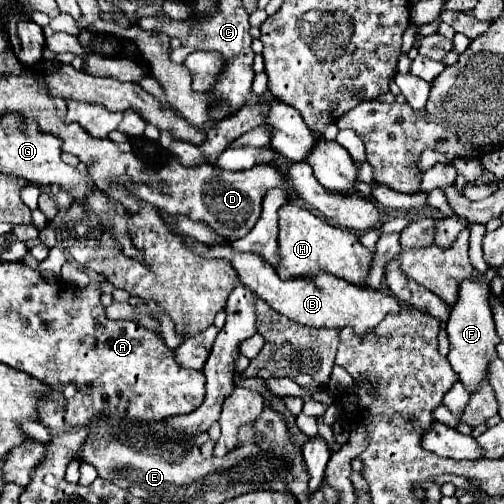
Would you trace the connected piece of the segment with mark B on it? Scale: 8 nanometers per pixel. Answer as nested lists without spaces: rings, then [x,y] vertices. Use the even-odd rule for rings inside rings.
[[[185,239],[185,243],[189,247],[195,247],[195,251],[199,251],[199,255],[227,259],[233,265],[233,269],[239,273],[239,279],[247,287],[251,287],[251,291],[255,291],[263,301],[267,301],[277,313],[289,317],[295,323],[307,325],[307,327],[315,327],[315,329],[351,327],[355,331],[355,335],[365,337],[387,315],[399,315],[403,309],[393,295],[387,295],[387,293],[381,293],[375,289],[363,291],[363,287],[351,287],[351,283],[343,283],[341,279],[331,279],[331,275],[321,275],[319,279],[281,281],[277,271],[271,269],[267,265],[267,261],[261,259],[259,255],[237,253],[231,249],[231,245],[227,245],[227,247],[199,247],[199,243],[195,243],[193,239]]]

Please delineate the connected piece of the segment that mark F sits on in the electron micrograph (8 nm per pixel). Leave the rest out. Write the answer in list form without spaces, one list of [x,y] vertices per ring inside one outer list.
[[[495,269],[483,273],[483,277],[479,279],[467,279],[459,283],[459,297],[451,309],[451,319],[447,323],[447,335],[451,341],[451,351],[449,351],[451,367],[459,375],[467,391],[475,391],[479,387],[481,379],[487,375],[487,355],[491,355],[491,351],[495,351],[495,345],[501,341],[495,331],[495,323],[489,307],[493,275]]]

